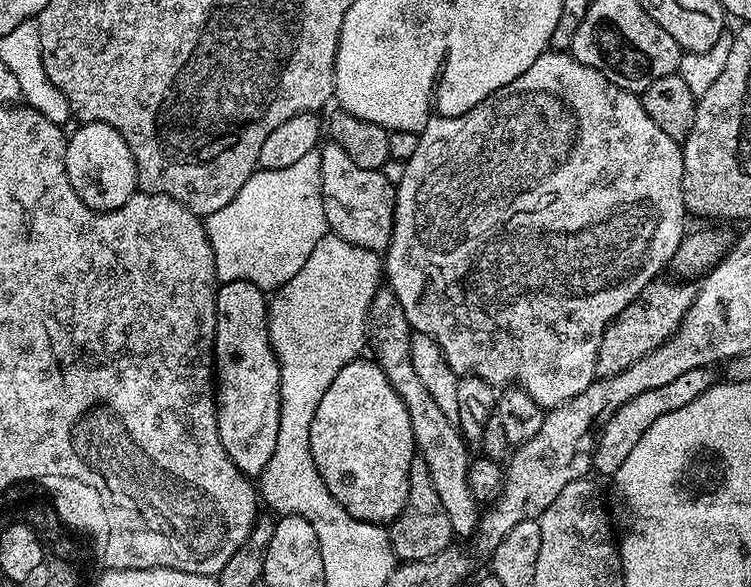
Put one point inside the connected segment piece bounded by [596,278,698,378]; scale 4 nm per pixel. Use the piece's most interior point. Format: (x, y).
(651, 320)

